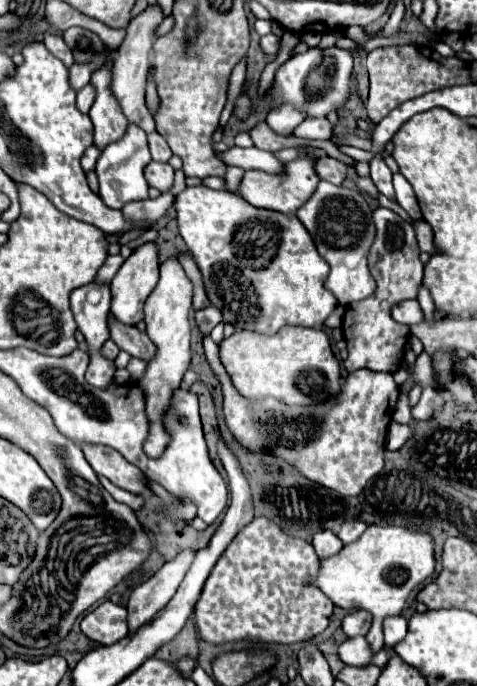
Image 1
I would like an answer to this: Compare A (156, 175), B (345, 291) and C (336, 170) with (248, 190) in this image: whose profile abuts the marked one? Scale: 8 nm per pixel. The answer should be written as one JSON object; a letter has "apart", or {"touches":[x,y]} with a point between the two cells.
{"A":"apart","B":{"touches":[309,197]},"C":{"touches":[315,171]}}

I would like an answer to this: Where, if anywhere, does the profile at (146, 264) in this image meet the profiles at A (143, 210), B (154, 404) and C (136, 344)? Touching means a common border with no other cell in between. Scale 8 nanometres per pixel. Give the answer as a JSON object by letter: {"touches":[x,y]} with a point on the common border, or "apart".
{"A":"apart","B":{"touches":[151,292]},"C":{"touches":[123,322]}}

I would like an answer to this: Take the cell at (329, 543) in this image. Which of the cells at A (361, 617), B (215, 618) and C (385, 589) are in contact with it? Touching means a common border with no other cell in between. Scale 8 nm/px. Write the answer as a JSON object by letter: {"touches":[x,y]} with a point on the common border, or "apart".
{"A":"apart","B":{"touches":[314,550]},"C":{"touches":[333,554]}}

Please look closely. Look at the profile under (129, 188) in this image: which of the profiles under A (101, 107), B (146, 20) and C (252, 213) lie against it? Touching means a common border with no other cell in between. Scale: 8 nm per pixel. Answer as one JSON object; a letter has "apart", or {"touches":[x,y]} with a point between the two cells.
{"A":{"touches":[119,140]},"B":{"touches":[138,126]},"C":"apart"}

